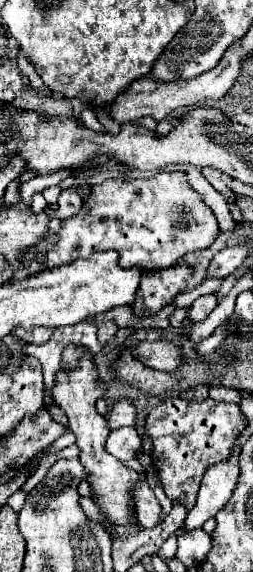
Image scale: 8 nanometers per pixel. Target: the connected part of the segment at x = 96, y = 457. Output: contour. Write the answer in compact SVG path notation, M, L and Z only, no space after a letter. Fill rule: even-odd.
M82 356L78 366L70 372L66 372L64 368L56 374L54 378L54 388L52 388L52 396L54 396L54 404L58 404L68 420L70 420L70 430L76 432L78 438L78 446L80 446L80 462L86 466L88 470L88 482L96 494L96 504L98 508L110 518L110 522L114 522L114 532L112 538L124 536L124 534L136 534L138 532L138 524L134 518L134 510L130 508L130 486L134 482L138 482L140 474L136 470L128 470L124 468L124 464L120 460L116 460L114 456L110 456L104 448L106 438L110 434L106 420L98 414L96 410L96 400L102 398L108 392L106 382L98 376L96 364L90 360L90 356Z

